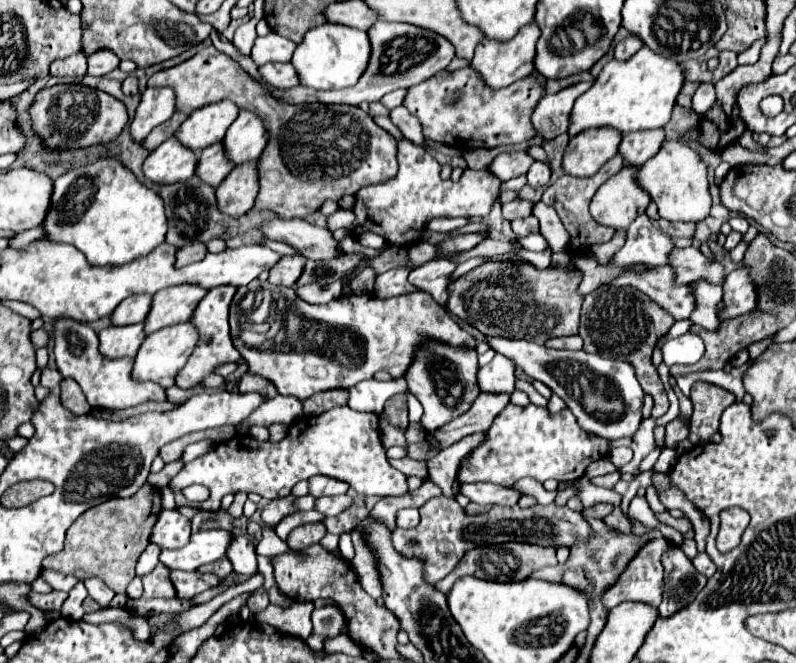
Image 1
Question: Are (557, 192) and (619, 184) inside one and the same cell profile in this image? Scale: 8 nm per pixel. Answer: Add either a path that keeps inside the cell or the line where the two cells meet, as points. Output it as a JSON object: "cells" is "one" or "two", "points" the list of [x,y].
{"cells":"two","points":[[617,230],[616,228],[598,223],[592,217],[589,206],[596,191],[610,177],[616,175],[625,164]]}

